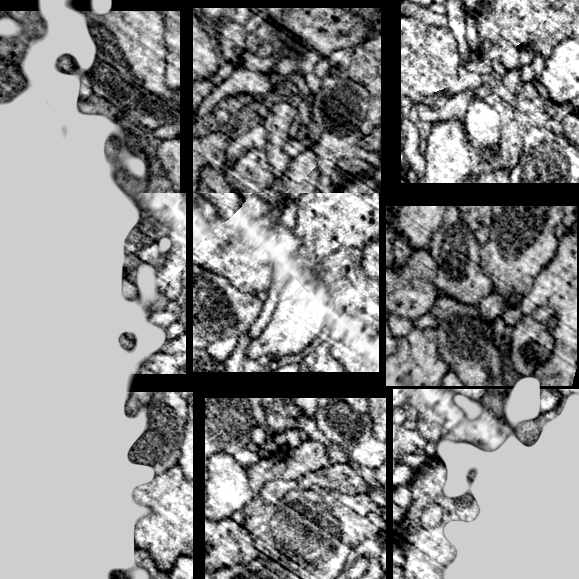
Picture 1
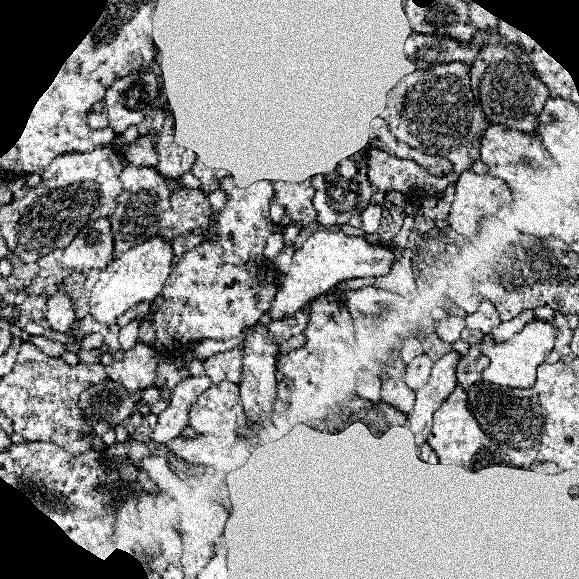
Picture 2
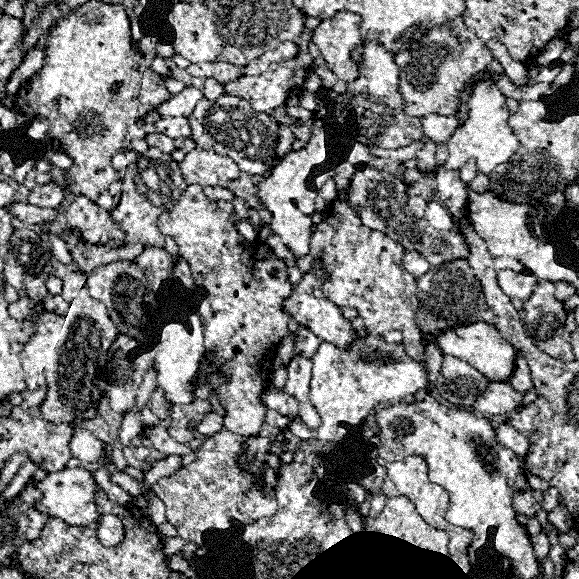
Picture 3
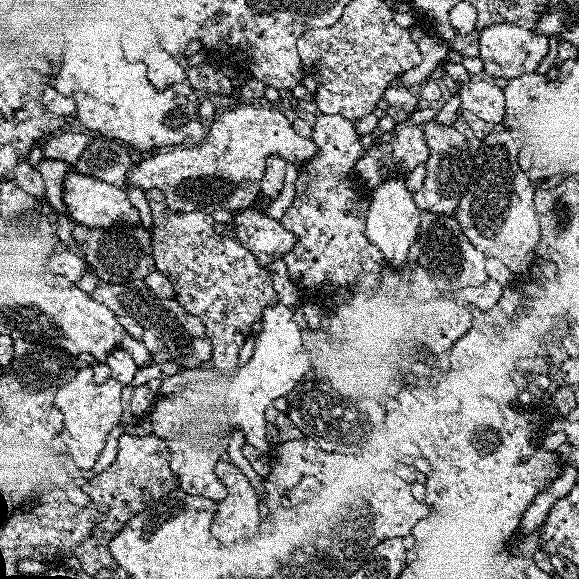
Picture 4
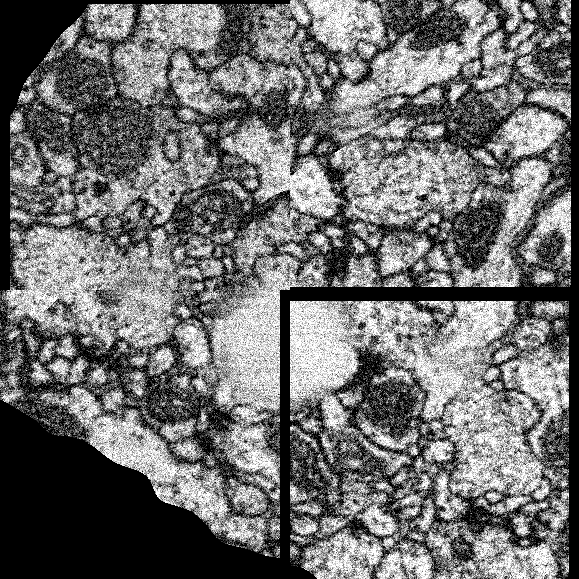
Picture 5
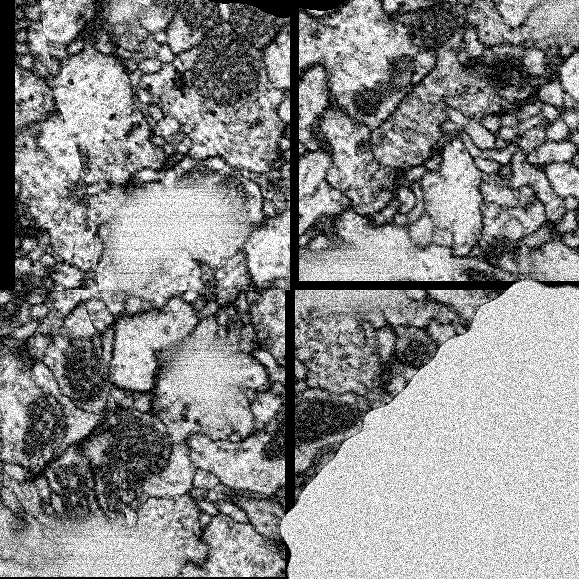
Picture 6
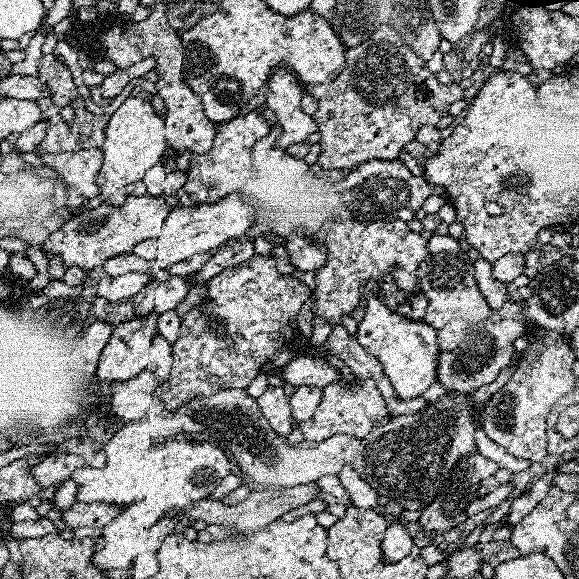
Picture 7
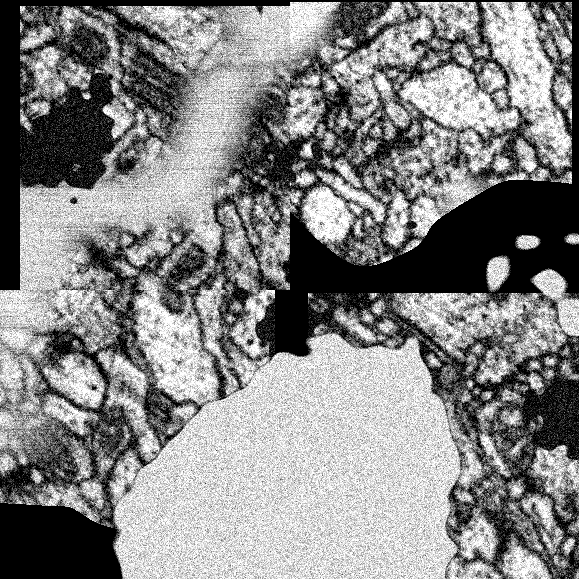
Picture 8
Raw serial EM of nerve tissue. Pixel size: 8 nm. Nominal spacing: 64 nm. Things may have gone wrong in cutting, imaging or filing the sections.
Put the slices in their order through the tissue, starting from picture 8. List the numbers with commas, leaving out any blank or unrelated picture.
8, 7, 6, 5, 4, 3, 2, 1

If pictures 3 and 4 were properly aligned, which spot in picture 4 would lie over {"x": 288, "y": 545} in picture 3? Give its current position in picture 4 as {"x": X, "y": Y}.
{"x": 285, "y": 1}

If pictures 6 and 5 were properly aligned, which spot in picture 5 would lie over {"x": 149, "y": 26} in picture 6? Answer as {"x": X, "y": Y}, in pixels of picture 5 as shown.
{"x": 32, "y": 178}

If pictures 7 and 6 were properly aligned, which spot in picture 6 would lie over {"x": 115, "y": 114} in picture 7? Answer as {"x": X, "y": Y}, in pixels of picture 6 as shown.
{"x": 472, "y": 166}

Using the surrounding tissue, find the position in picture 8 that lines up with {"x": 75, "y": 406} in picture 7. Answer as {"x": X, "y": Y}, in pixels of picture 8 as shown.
{"x": 133, "y": 435}

